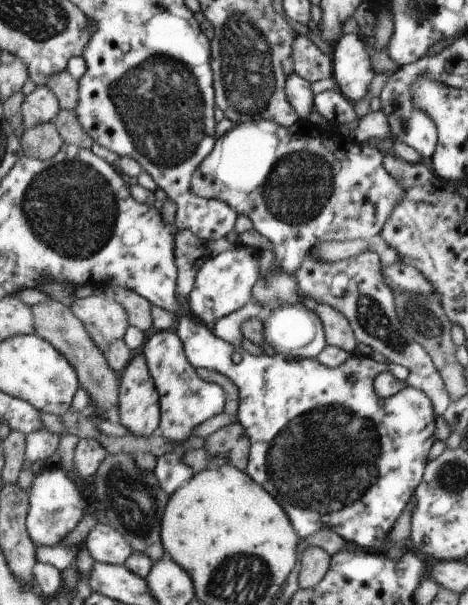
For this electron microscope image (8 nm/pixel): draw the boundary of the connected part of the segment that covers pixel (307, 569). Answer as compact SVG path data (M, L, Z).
M311 546L303 551L297 571L298 587L305 589L317 585L327 571L329 560L330 555L323 548Z

